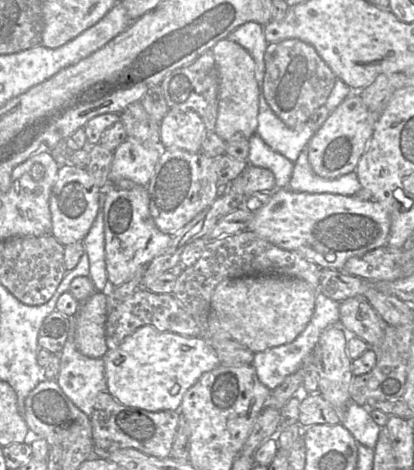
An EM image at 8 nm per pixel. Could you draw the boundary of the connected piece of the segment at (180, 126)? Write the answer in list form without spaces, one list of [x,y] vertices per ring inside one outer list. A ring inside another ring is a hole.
[[[169,109],[159,127],[161,150],[181,149],[191,153],[201,151],[207,130],[196,112]]]

